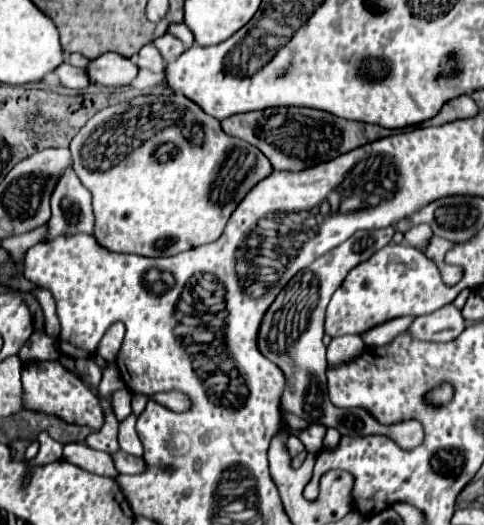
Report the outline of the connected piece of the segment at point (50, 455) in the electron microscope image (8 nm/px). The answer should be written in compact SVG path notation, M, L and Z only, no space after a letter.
M40 432L40 450L38 450L38 456L30 464L38 466L38 464L48 464L48 462L60 460L60 458L62 458L62 444L52 440L48 436L48 432Z

